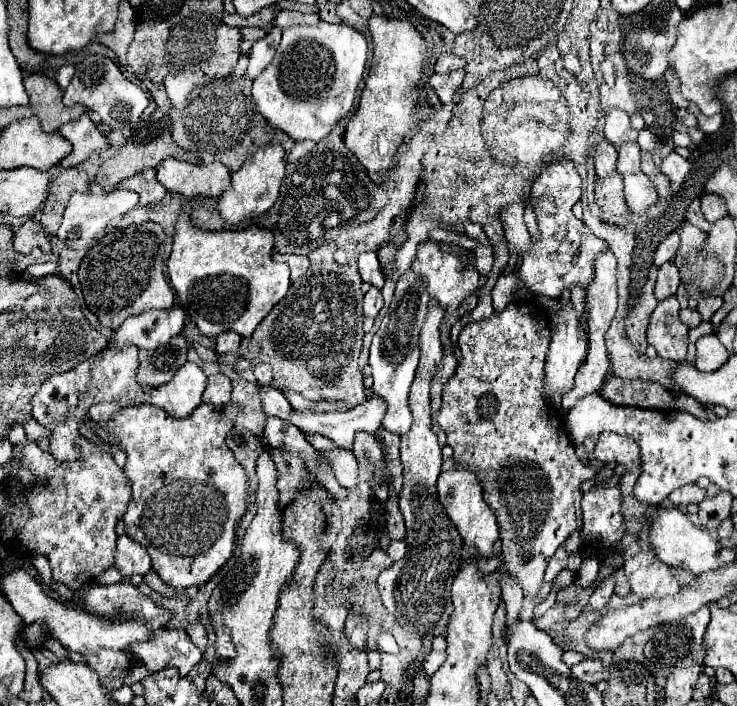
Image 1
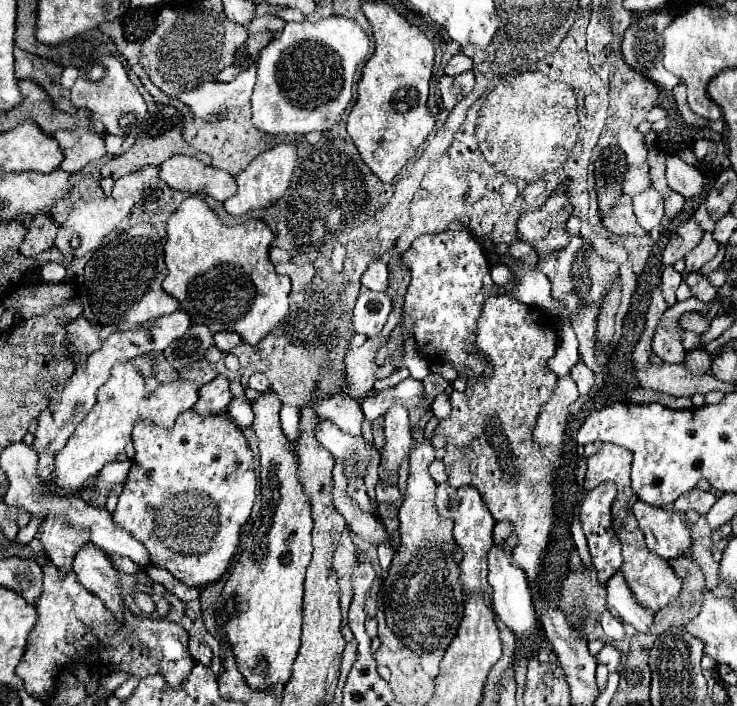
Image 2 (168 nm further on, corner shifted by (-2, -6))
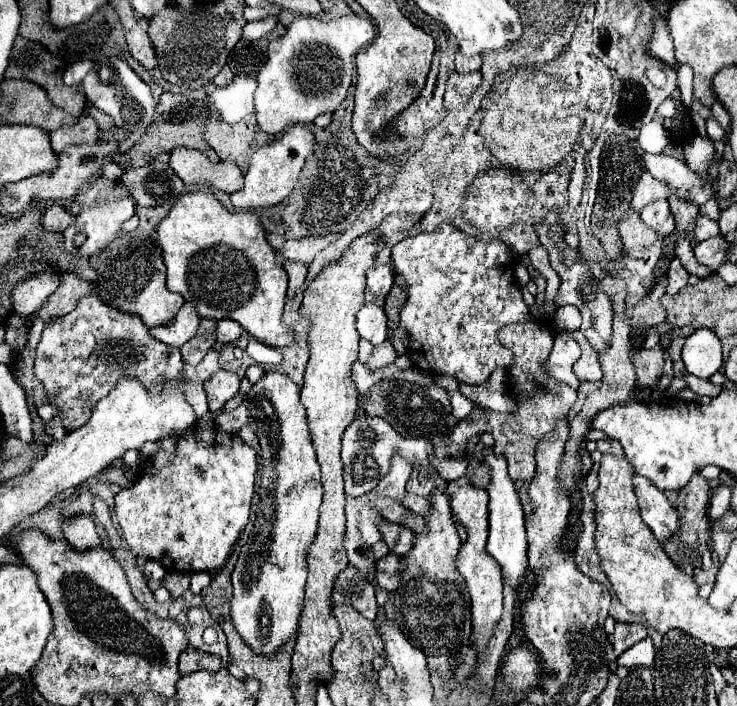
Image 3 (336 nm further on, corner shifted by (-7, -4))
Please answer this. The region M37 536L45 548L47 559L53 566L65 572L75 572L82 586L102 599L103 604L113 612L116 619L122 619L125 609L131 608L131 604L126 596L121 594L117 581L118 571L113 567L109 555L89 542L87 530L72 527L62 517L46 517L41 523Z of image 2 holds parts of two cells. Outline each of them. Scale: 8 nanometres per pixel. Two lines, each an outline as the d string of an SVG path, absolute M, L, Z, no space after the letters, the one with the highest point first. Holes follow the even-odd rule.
M62 517L43 519L37 536L45 548L47 559L65 572L72 571L76 552L89 542L87 530L72 527Z
M92 542L79 547L74 556L72 571L82 586L102 599L116 619L122 619L125 609L131 608L126 596L121 594L117 581L118 571L113 567L109 555Z

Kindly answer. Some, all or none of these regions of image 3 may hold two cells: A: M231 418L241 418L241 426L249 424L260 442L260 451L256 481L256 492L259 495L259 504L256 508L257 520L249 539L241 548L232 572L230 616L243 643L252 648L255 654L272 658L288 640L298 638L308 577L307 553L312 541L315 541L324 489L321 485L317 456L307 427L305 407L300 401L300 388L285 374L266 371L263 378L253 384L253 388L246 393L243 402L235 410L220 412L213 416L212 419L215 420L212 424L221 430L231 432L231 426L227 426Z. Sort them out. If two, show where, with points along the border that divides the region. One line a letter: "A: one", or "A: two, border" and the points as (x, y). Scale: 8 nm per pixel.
A: one

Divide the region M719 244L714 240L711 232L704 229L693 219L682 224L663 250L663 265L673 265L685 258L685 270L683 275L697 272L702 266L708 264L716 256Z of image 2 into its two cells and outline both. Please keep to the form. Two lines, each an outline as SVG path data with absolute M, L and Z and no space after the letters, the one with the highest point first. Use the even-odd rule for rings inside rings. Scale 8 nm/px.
M693 218L682 224L669 237L661 254L663 265L673 265L684 259L685 254L689 254L702 241L704 233L704 229Z
M705 232L698 246L691 250L689 254L685 254L686 266L685 270L683 270L683 275L697 272L702 266L708 264L716 256L718 247L719 244L714 240L711 232Z

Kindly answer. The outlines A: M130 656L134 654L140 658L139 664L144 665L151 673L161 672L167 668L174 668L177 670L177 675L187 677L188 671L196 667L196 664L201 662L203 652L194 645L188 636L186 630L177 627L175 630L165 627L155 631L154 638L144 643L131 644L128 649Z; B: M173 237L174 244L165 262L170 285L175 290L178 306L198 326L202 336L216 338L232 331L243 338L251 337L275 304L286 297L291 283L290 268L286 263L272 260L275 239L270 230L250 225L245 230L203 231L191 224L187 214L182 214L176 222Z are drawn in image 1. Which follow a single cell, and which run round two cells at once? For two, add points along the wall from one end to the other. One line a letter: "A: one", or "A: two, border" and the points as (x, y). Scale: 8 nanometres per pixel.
A: one
B: one

